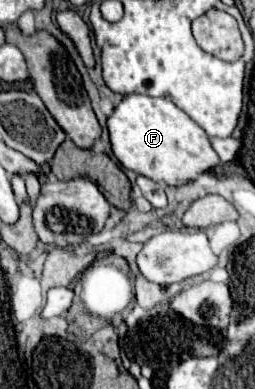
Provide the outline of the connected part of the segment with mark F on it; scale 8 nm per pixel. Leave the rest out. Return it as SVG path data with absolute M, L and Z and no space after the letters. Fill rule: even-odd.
M127 94L107 118L113 154L127 168L167 186L181 186L219 164L209 136L167 98Z

